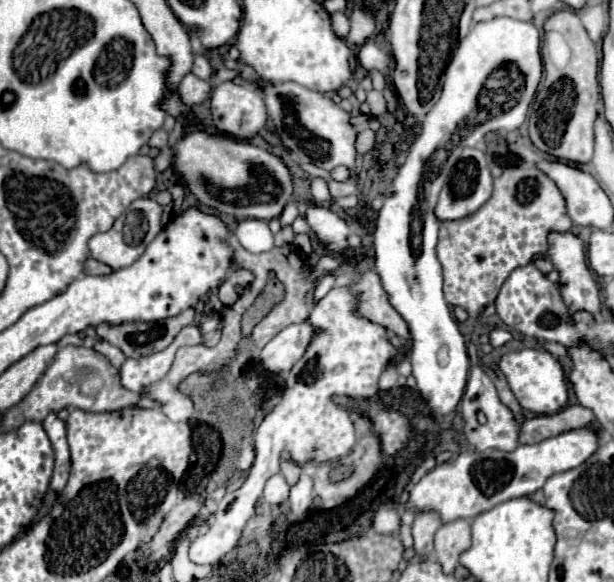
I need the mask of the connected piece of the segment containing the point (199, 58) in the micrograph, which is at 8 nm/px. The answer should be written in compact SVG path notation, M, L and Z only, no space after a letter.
M195 55L195 63L193 63L191 73L195 73L197 77L201 77L201 79L205 79L205 81L211 79L213 69L211 69L211 65L209 65L209 61L207 61L205 55Z

